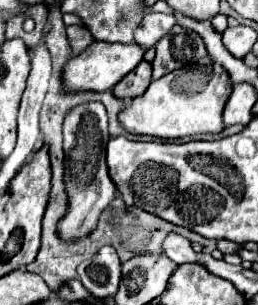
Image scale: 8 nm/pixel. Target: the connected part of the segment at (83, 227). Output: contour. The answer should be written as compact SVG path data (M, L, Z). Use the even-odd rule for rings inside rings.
M83 102L71 108L63 122L63 150L65 150L65 168L67 168L67 194L69 194L69 212L59 224L61 238L81 238L97 226L97 218L103 208L115 196L115 184L111 182L109 168L105 164L105 146L109 142L107 130L107 112L101 102Z

